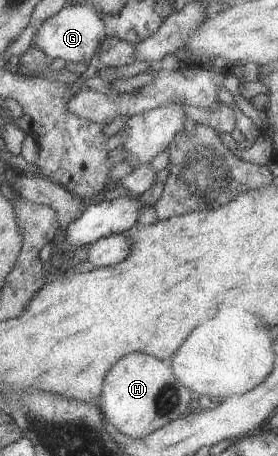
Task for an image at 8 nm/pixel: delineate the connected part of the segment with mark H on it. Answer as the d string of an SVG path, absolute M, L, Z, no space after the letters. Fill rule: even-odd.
M131 353L123 357L105 377L105 387L97 400L105 421L114 425L122 434L132 438L144 438L170 421L184 417L191 410L191 390L185 387L171 371L169 363Z

